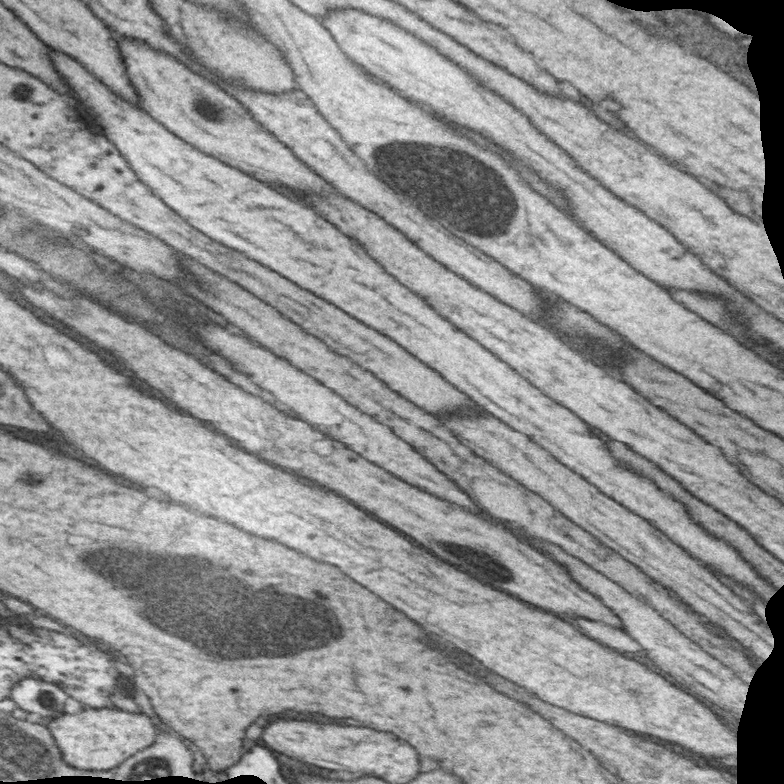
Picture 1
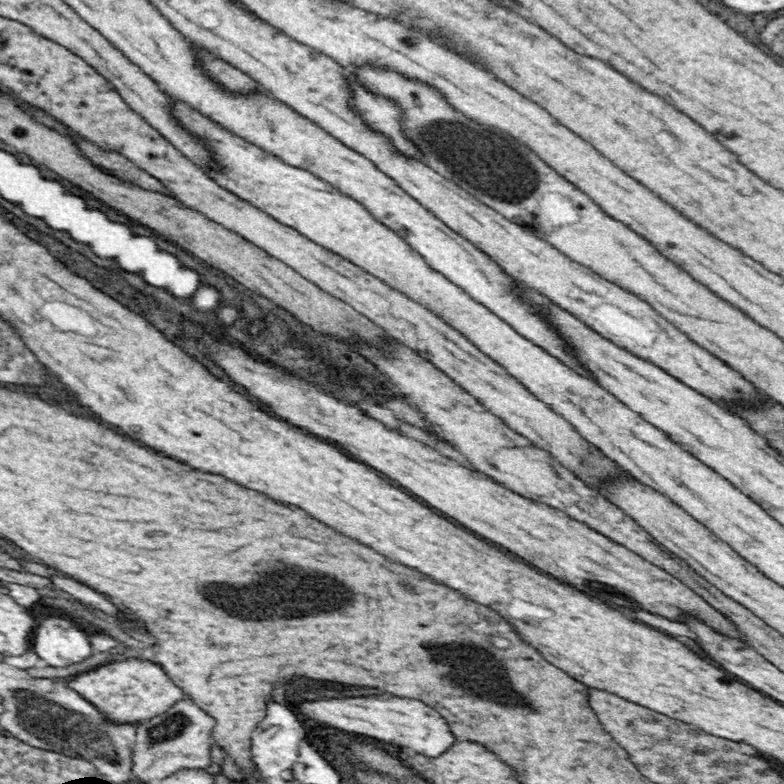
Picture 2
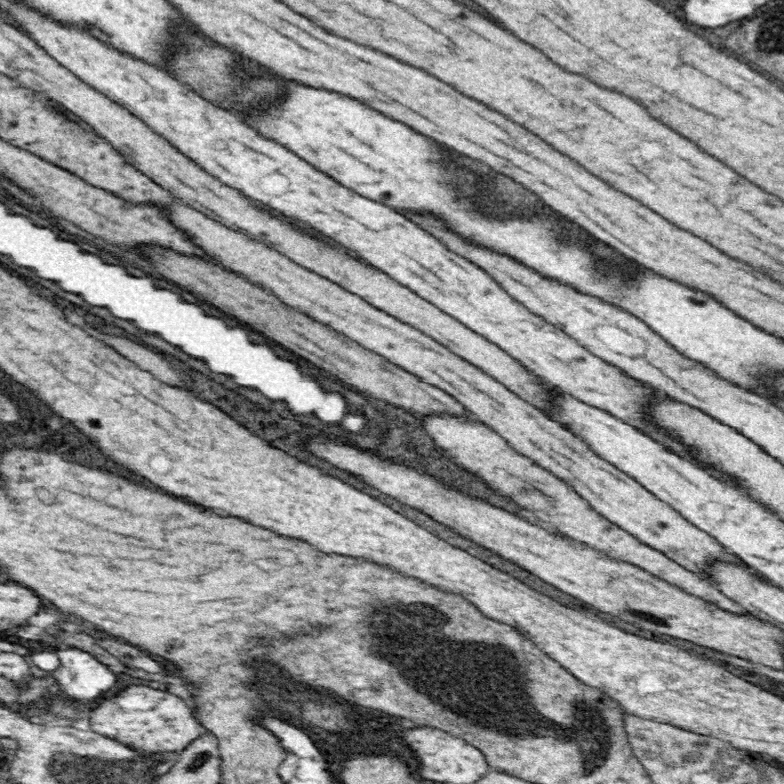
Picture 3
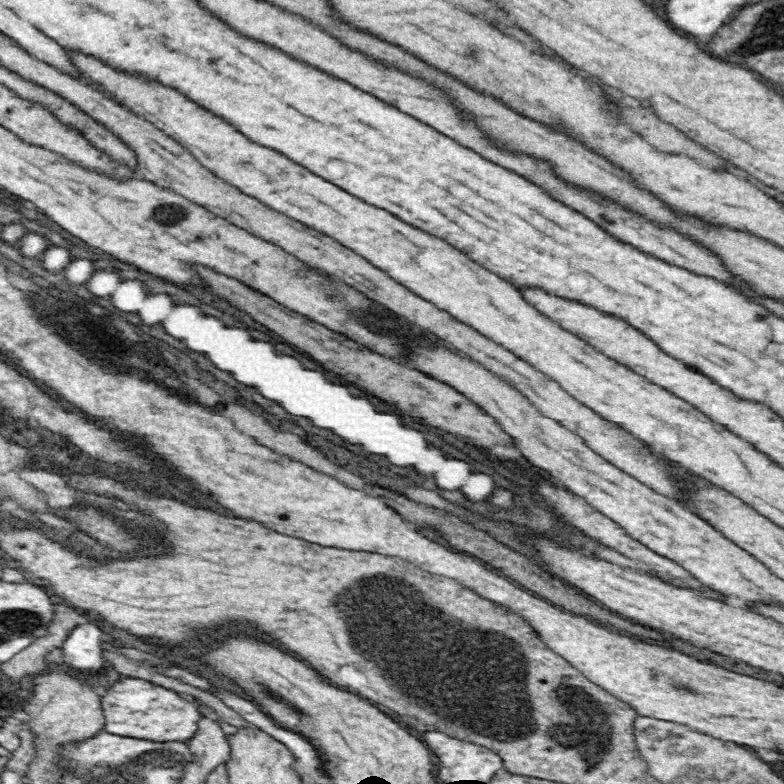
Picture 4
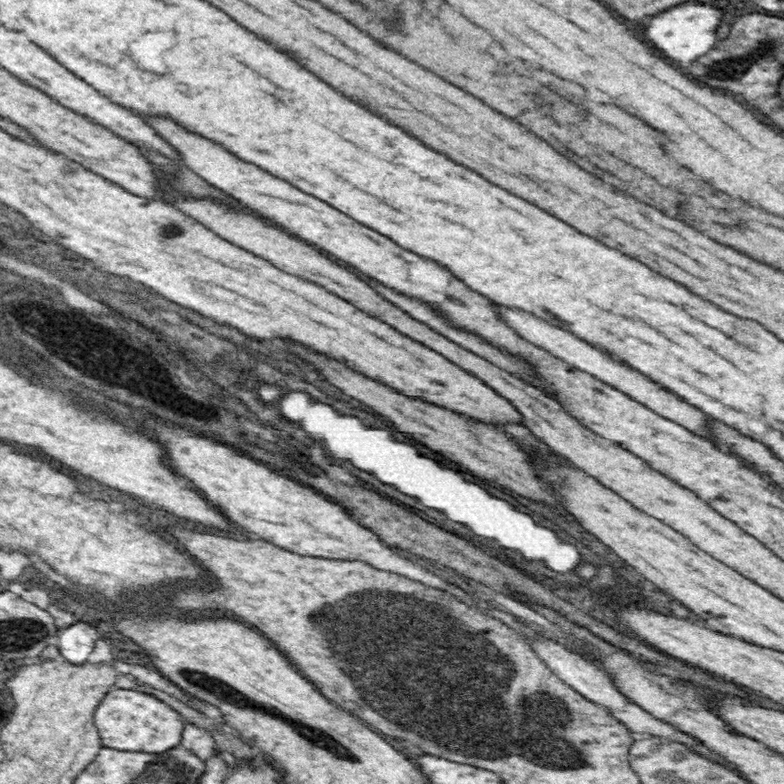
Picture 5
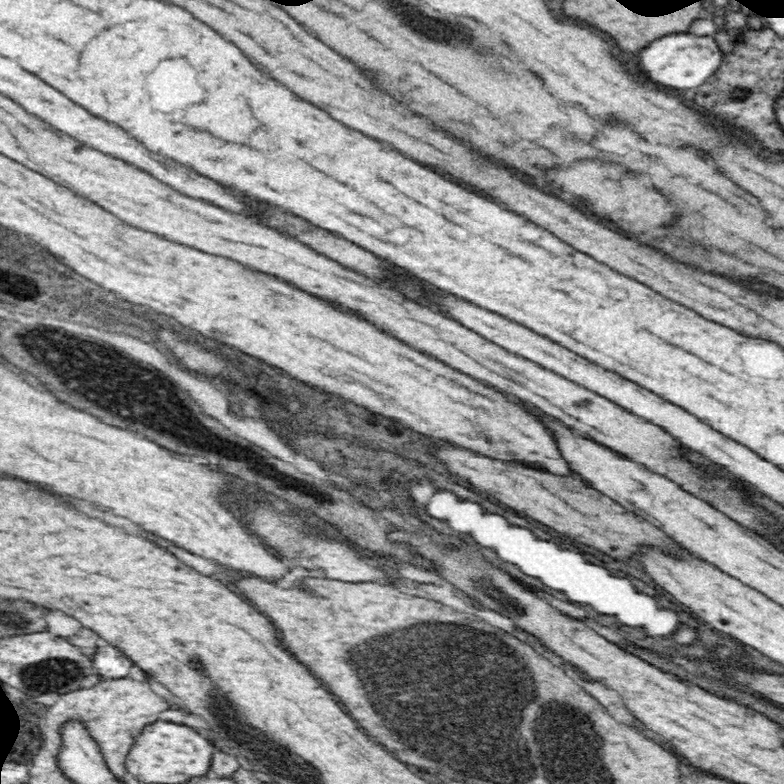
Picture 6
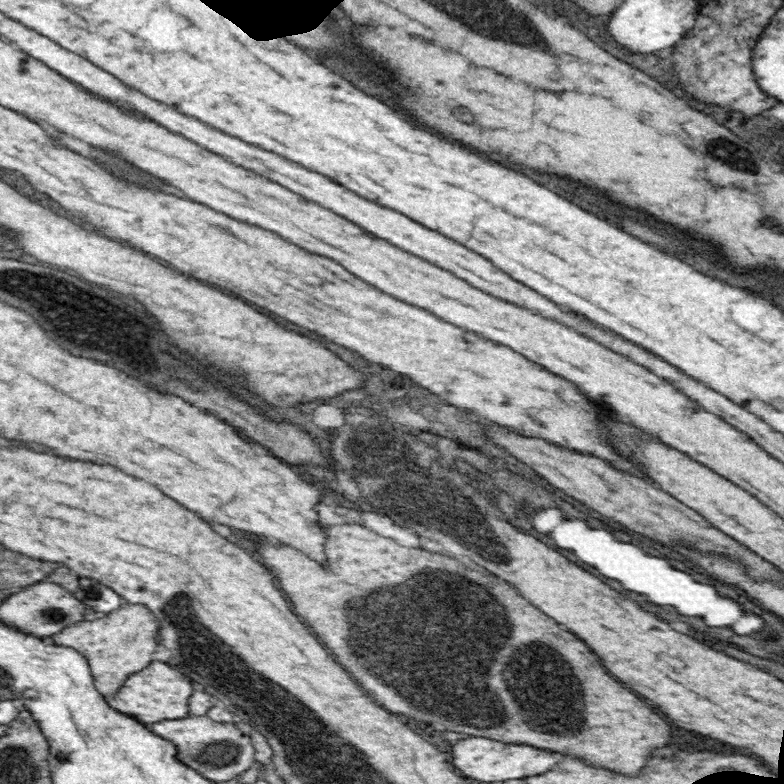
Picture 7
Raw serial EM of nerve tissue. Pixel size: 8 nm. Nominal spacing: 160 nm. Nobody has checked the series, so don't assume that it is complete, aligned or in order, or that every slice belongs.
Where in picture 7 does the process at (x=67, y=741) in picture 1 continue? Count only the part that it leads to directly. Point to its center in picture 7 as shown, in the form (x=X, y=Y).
(x=160, y=693)

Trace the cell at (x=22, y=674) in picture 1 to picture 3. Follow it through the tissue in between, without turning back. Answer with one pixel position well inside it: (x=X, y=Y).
(x=9, y=664)

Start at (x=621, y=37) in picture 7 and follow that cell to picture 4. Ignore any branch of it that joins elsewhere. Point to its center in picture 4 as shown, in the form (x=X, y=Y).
(x=700, y=10)

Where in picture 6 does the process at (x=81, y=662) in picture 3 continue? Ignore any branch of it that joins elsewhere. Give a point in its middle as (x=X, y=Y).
(x=111, y=663)

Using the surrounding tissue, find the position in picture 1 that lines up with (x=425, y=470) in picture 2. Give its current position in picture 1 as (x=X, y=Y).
(x=402, y=500)

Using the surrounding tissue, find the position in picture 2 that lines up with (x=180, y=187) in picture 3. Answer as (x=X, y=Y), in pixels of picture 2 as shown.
(x=191, y=145)

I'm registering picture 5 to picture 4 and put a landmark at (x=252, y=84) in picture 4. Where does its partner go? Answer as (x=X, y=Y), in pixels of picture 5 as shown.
(x=246, y=100)

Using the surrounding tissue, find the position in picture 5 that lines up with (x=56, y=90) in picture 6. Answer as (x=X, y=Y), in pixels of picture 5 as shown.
(x=42, y=50)

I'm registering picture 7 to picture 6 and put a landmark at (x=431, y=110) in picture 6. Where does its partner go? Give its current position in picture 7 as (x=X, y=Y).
(x=421, y=61)

